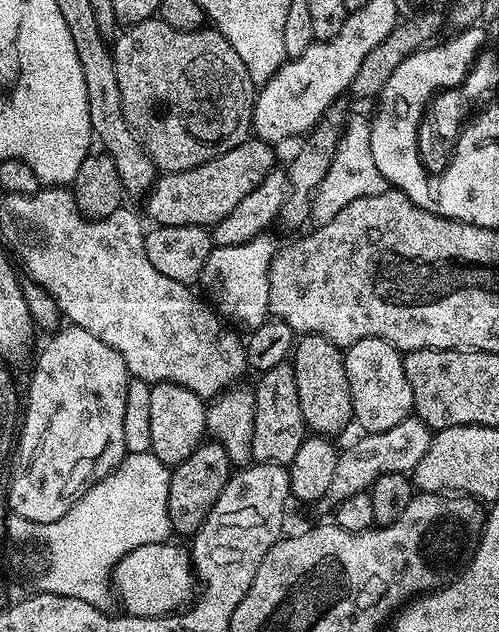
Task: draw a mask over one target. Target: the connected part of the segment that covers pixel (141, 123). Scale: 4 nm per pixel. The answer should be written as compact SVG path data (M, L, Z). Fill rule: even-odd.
M155 17L143 23L137 23L135 27L127 27L121 34L112 43L116 81L120 84L120 105L124 105L124 117L128 121L128 125L142 142L143 149L153 157L154 165L159 172L173 173L192 169L196 165L204 165L208 161L228 153L228 149L236 149L236 145L251 138L256 84L252 81L252 77L248 77L248 69L244 69L244 61L240 61L236 49L232 49L232 45L228 45L228 41L213 26L203 25L196 31L181 31L180 29L172 29L172 25Z

